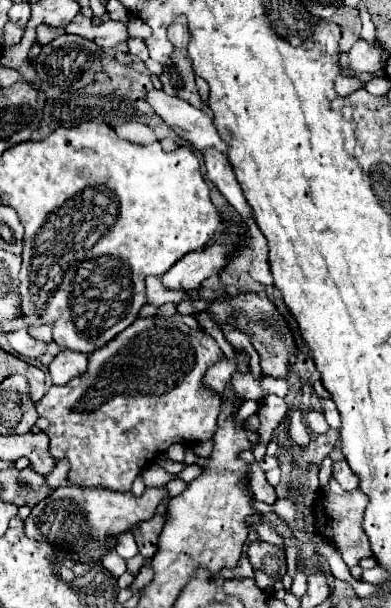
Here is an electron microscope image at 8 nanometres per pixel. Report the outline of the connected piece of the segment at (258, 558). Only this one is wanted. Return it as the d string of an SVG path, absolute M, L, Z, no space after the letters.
M252 542L248 546L248 560L254 566L254 580L262 590L272 588L286 574L286 552L274 544Z

